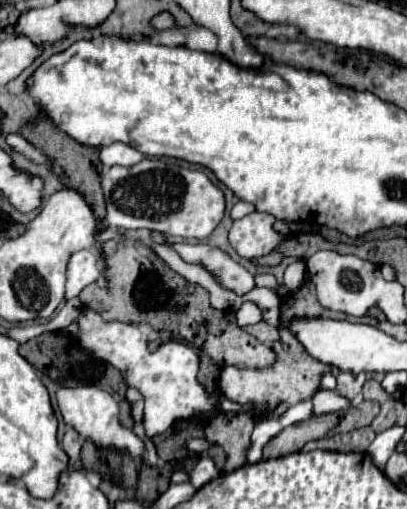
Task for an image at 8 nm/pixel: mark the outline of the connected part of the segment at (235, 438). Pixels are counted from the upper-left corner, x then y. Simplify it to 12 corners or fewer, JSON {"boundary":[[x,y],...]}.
{"boundary":[[245,415],[237,421],[209,421],[205,437],[225,449],[223,473],[247,463],[253,427]]}

